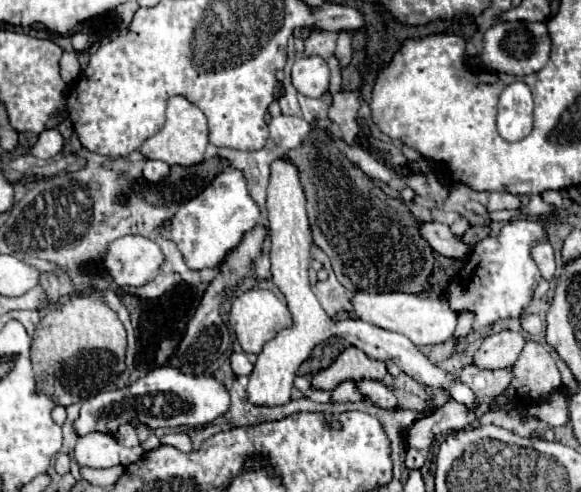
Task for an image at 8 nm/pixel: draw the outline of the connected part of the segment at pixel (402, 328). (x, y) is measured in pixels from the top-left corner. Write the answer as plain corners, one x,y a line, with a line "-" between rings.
357,292
353,298
353,312
357,318
375,324
383,330
405,334
415,346
445,344
453,340
457,326
457,312
451,310
445,302
437,298
419,298
415,294
405,294
405,292
389,292
389,294

